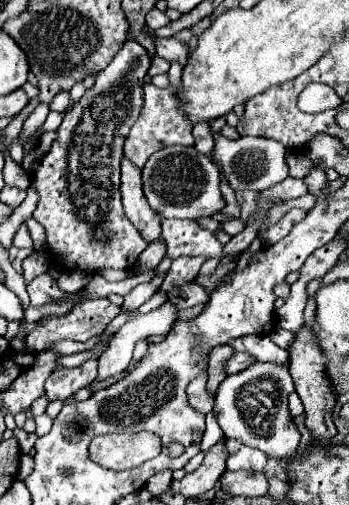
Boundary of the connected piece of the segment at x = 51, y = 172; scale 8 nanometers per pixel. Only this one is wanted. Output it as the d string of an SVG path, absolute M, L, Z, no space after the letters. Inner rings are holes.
M125 42L125 48L117 52L107 68L107 80L95 82L93 104L83 96L75 108L65 114L51 150L31 176L31 188L39 194L33 218L45 228L47 246L59 260L61 270L81 270L87 274L109 268L129 270L147 248L145 240L141 240L141 234L129 224L123 212L119 164L123 140L141 112L143 78L149 66L147 50L137 42ZM101 98L105 104L105 118L97 118Z

